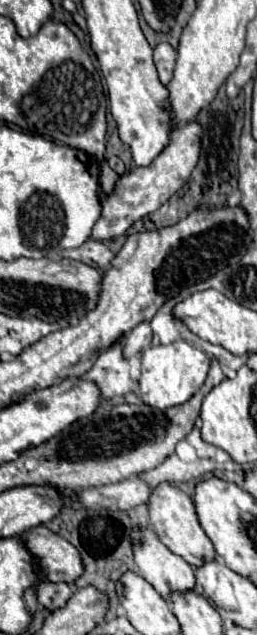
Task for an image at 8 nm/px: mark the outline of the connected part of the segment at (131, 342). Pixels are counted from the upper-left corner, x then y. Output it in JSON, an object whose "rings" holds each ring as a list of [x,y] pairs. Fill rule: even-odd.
{"rings":[[[144,321],[140,325],[136,325],[124,339],[124,349],[122,349],[122,355],[124,359],[130,359],[132,355],[136,355],[138,351],[146,349],[150,343],[152,343],[152,329],[150,325]]]}

